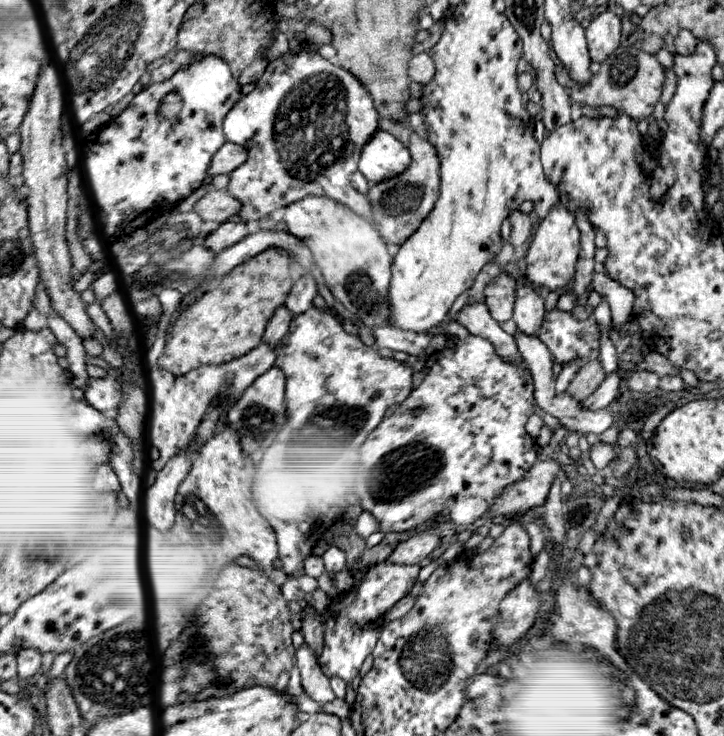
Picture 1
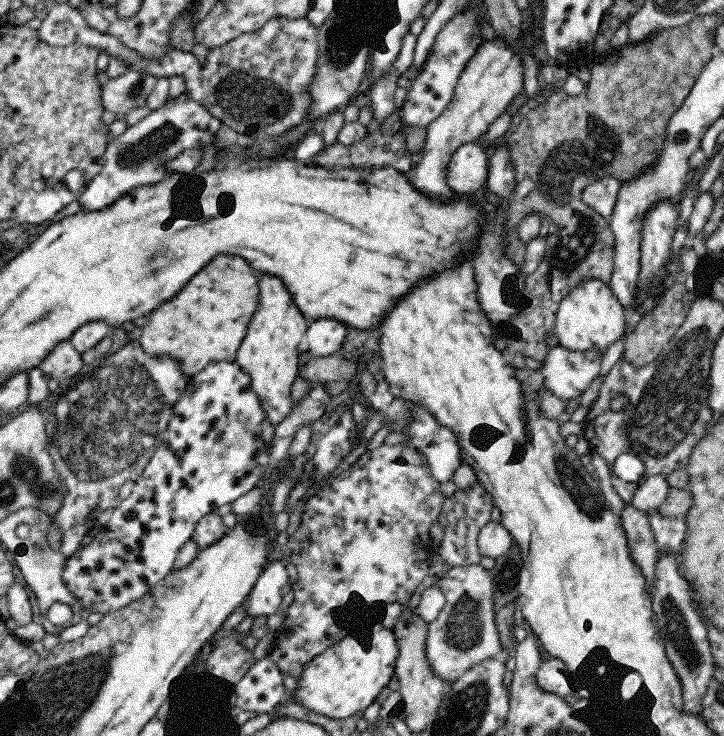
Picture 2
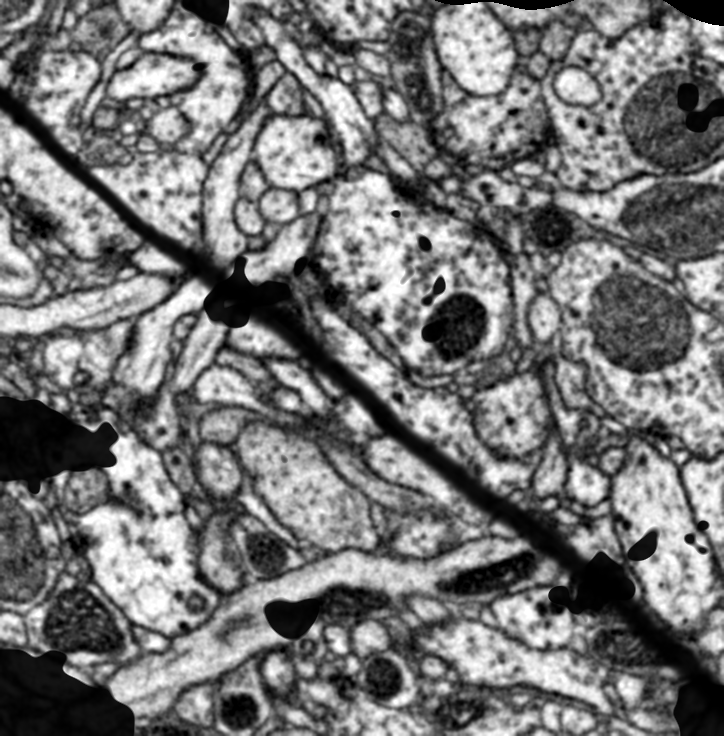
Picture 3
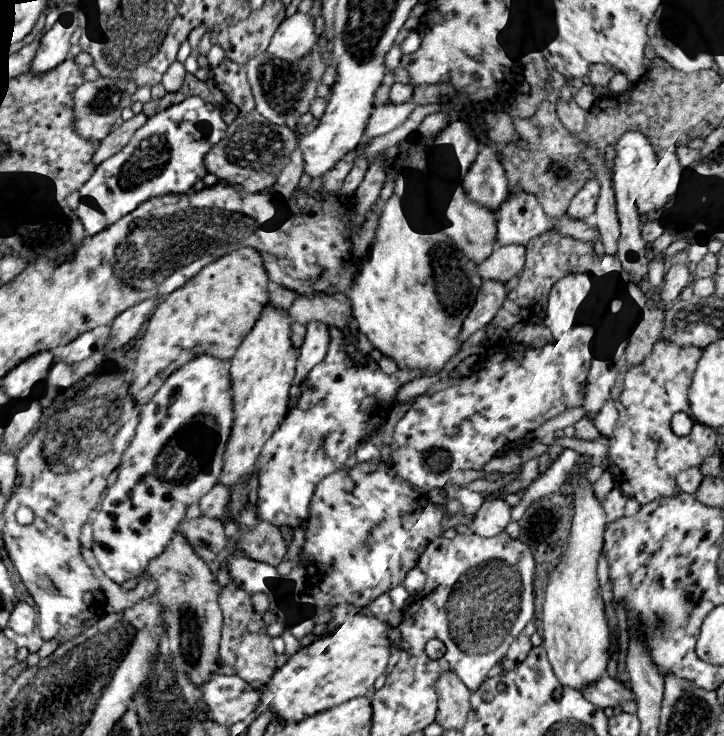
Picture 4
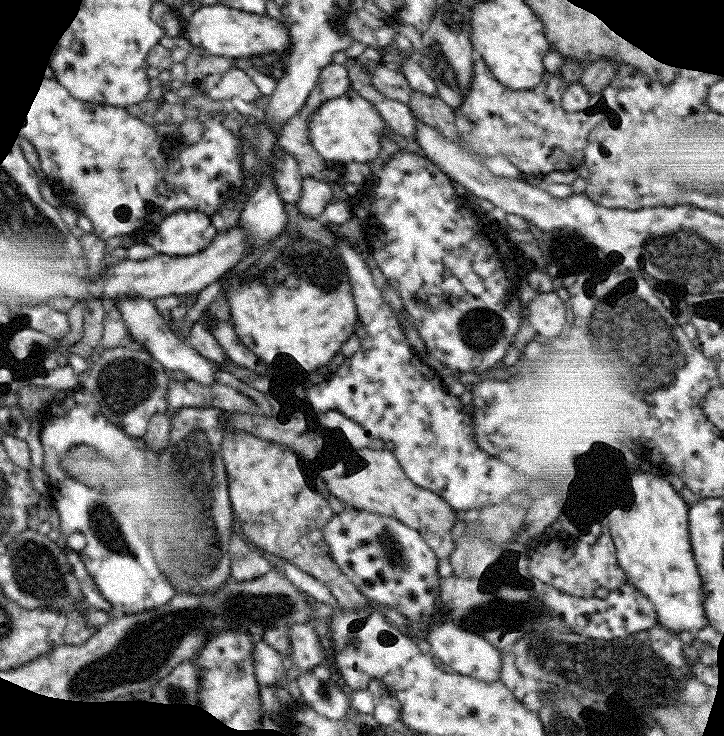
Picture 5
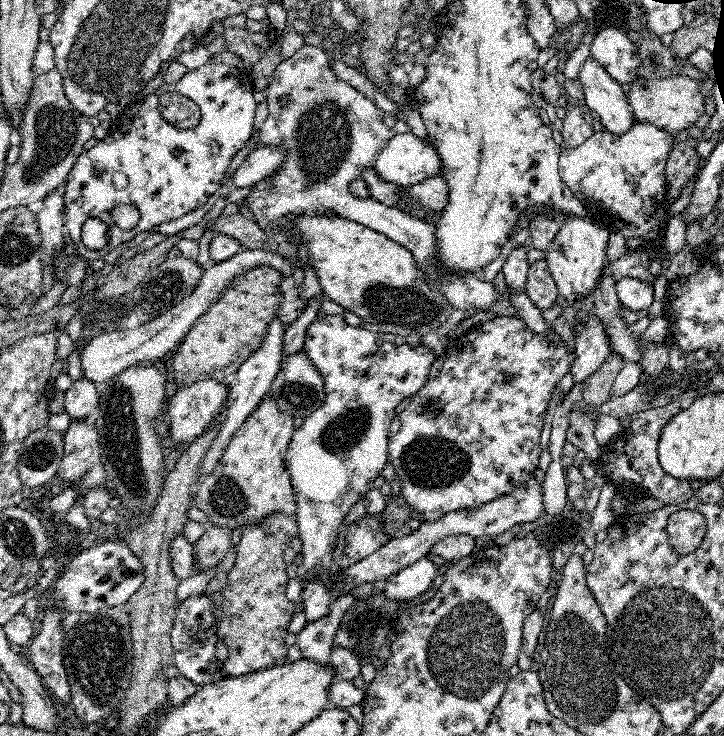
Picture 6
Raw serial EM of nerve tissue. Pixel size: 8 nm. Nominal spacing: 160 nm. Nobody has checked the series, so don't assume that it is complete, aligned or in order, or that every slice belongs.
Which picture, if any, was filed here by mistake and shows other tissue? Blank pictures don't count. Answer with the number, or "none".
none

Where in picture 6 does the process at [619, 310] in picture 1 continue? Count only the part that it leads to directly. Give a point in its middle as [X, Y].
[635, 295]

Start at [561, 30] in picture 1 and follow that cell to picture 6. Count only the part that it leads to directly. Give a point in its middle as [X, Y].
[601, 94]

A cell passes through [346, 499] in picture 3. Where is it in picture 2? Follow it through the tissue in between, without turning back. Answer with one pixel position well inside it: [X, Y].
[205, 325]

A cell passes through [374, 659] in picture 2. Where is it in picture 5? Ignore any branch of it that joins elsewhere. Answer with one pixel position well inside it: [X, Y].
[648, 522]

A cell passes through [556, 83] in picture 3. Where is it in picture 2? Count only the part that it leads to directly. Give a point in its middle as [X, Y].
[667, 414]

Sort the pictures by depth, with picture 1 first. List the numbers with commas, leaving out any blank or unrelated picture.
1, 6, 3, 5, 4, 2

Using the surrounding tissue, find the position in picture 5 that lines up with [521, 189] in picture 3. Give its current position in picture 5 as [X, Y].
[547, 200]

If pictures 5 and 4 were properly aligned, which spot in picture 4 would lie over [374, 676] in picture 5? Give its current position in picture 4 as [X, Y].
[49, 482]

